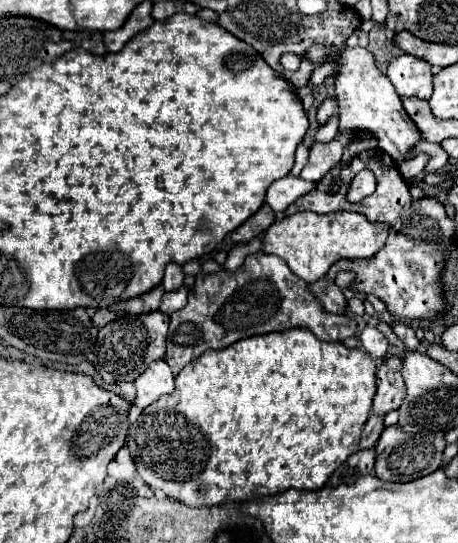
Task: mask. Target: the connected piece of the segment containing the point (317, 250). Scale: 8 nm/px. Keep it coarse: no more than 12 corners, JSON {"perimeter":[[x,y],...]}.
{"perimeter":[[297,212],[261,250],[317,282],[341,258],[371,258],[385,224],[359,212]]}

